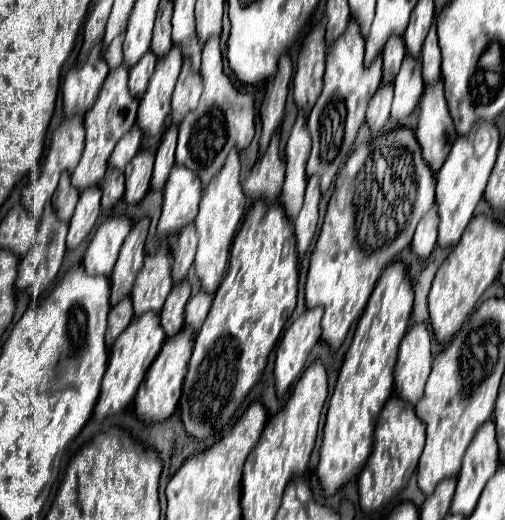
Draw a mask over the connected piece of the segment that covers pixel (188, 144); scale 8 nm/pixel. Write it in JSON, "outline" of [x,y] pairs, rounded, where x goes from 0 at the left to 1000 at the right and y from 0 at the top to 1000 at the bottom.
{"outline":[[[418,71],[402,90],[398,148],[406,171],[394,206],[378,213],[354,240],[354,275],[350,275],[347,310],[350,317],[366,317],[386,333],[394,333],[402,360],[410,360],[410,352],[442,325],[457,287],[477,290],[493,283],[505,260],[505,202],[501,202],[501,187],[489,179],[473,179],[461,167],[457,152],[446,144],[434,71]]]}

